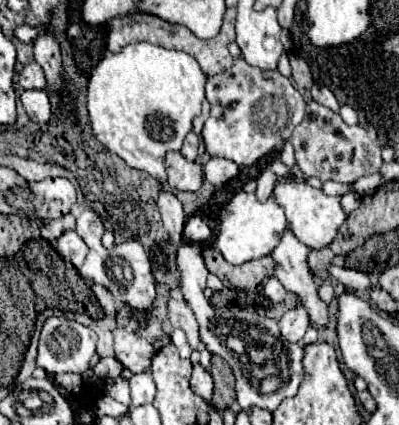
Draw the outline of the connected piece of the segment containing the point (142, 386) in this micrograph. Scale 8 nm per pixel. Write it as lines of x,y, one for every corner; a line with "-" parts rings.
149,370
133,374
129,382
131,382
131,402
133,402
133,406
141,406
145,402
153,402
155,382
153,382

